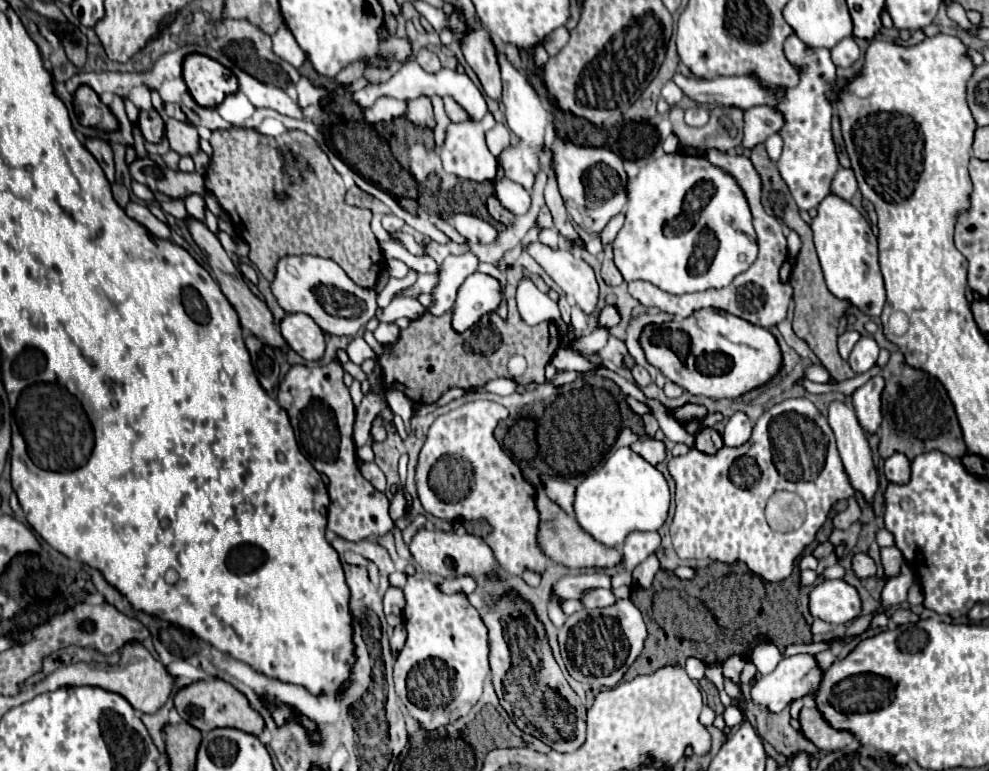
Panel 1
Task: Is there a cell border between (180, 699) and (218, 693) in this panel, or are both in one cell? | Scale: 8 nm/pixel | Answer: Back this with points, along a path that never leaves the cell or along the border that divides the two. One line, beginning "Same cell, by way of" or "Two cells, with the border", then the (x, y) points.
Same cell, by way of (190, 694)

